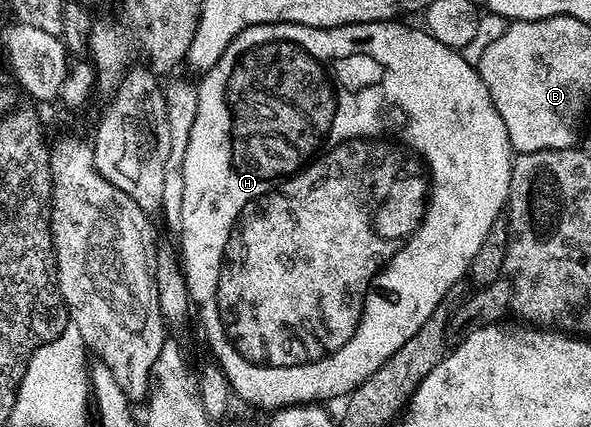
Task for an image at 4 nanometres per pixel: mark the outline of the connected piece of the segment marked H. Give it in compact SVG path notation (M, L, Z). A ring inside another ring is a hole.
M378 20L368 24L346 24L336 28L314 28L313 26L301 26L293 22L273 22L272 24L258 24L249 26L225 46L221 58L207 72L202 73L201 82L198 81L197 91L197 114L189 134L188 150L184 158L184 222L181 239L183 239L183 250L181 249L182 270L186 275L187 286L190 291L190 301L197 309L199 307L199 320L203 323L203 332L207 335L207 344L215 355L214 363L225 374L225 378L231 383L232 393L240 396L247 404L255 408L267 408L266 410L278 410L290 408L292 404L313 404L316 402L327 402L323 400L335 400L346 397L369 374L377 371L437 310L437 302L445 298L449 289L460 283L468 275L471 263L485 236L489 234L490 227L495 220L504 215L507 207L507 195L509 194L509 182L511 181L511 161L513 149L509 142L509 130L505 130L505 122L501 122L501 114L497 106L493 106L493 98L489 98L489 90L481 78L478 67L465 62L462 51L442 45L435 37L431 36L422 27L410 28L407 22L392 22L389 20ZM395 228L419 228L407 240L407 245L395 256Z

